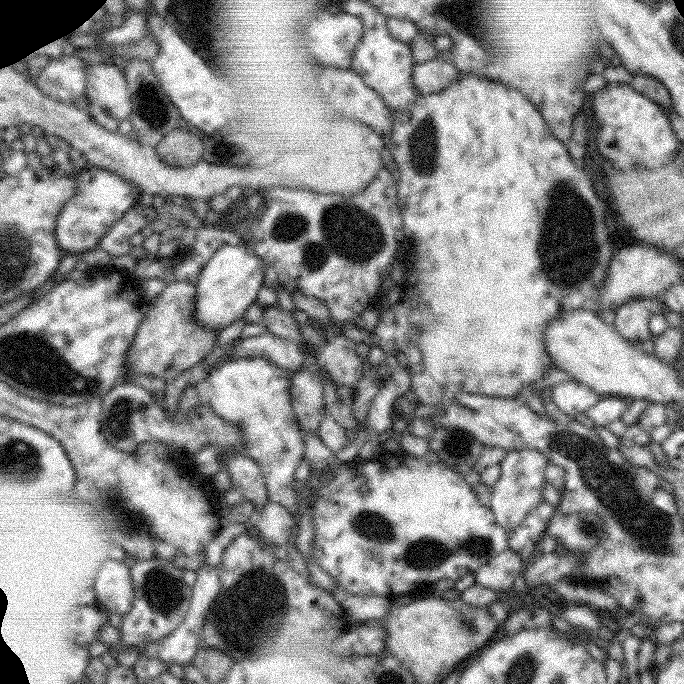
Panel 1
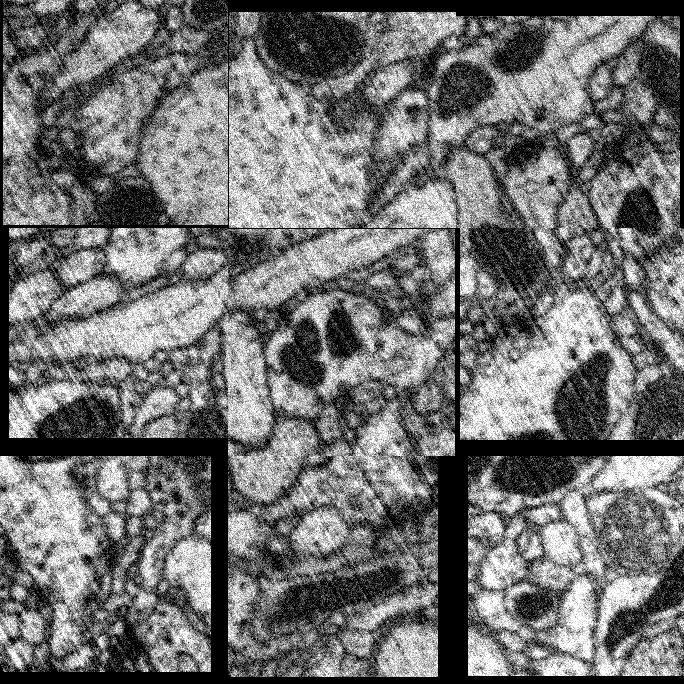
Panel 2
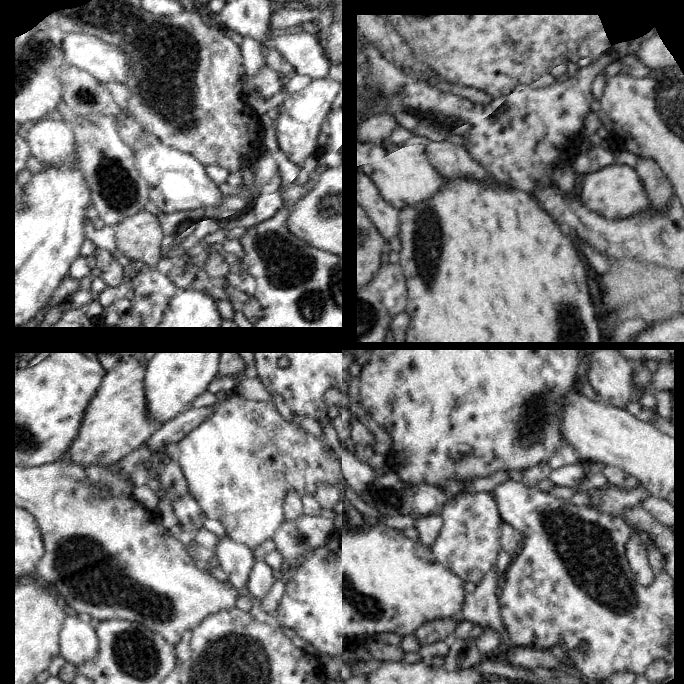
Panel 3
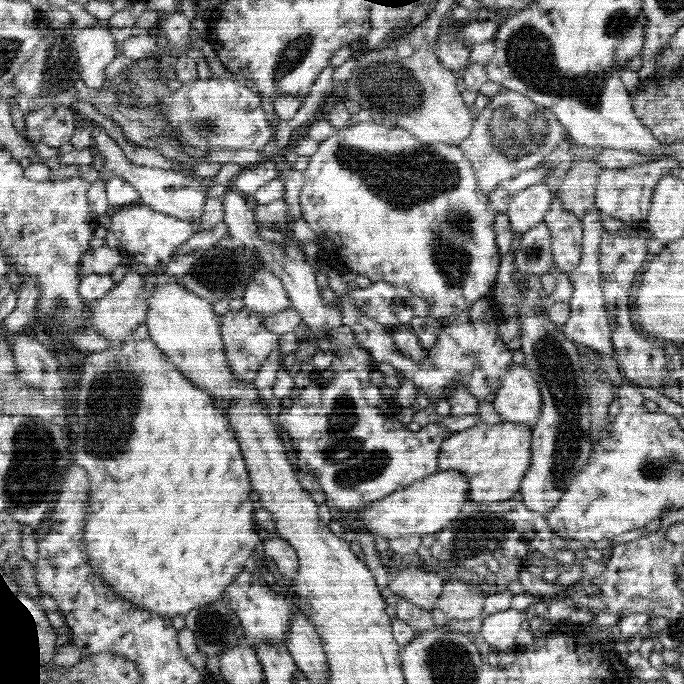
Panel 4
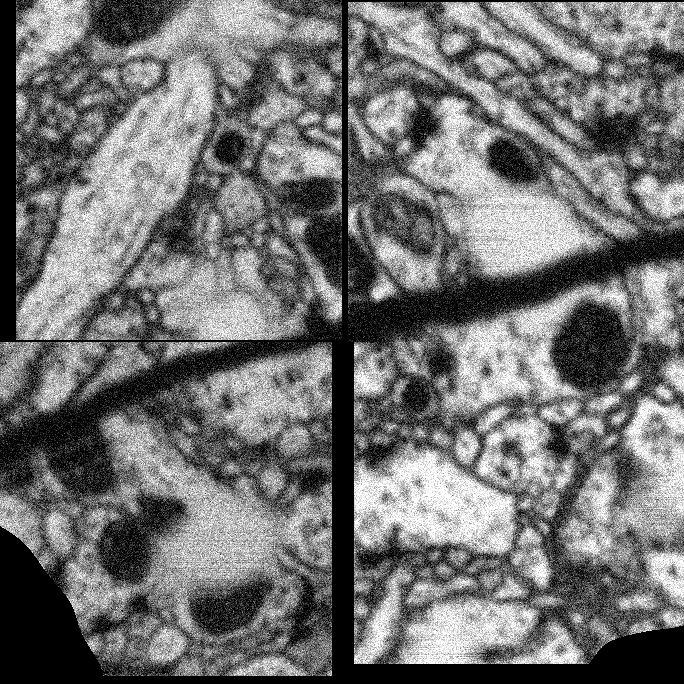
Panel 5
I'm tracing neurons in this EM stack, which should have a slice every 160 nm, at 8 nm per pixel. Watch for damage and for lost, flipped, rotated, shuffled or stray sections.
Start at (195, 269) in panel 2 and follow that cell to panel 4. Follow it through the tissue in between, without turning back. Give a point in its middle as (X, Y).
(278, 550)

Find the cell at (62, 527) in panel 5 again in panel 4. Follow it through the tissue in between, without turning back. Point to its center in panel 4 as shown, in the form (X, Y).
(671, 214)

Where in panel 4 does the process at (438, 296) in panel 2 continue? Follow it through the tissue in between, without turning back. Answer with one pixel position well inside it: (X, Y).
(266, 294)

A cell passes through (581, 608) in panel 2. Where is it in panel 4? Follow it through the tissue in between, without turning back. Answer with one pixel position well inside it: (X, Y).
(626, 194)

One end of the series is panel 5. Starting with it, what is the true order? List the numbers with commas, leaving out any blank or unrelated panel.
5, 3, 1, 4, 2

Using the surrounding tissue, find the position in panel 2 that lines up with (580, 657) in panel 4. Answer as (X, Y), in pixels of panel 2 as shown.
(77, 557)

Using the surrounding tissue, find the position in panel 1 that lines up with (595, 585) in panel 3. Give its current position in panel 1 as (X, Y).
(645, 541)

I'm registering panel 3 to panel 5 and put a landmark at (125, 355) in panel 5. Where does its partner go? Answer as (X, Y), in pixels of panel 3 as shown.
(96, 407)

